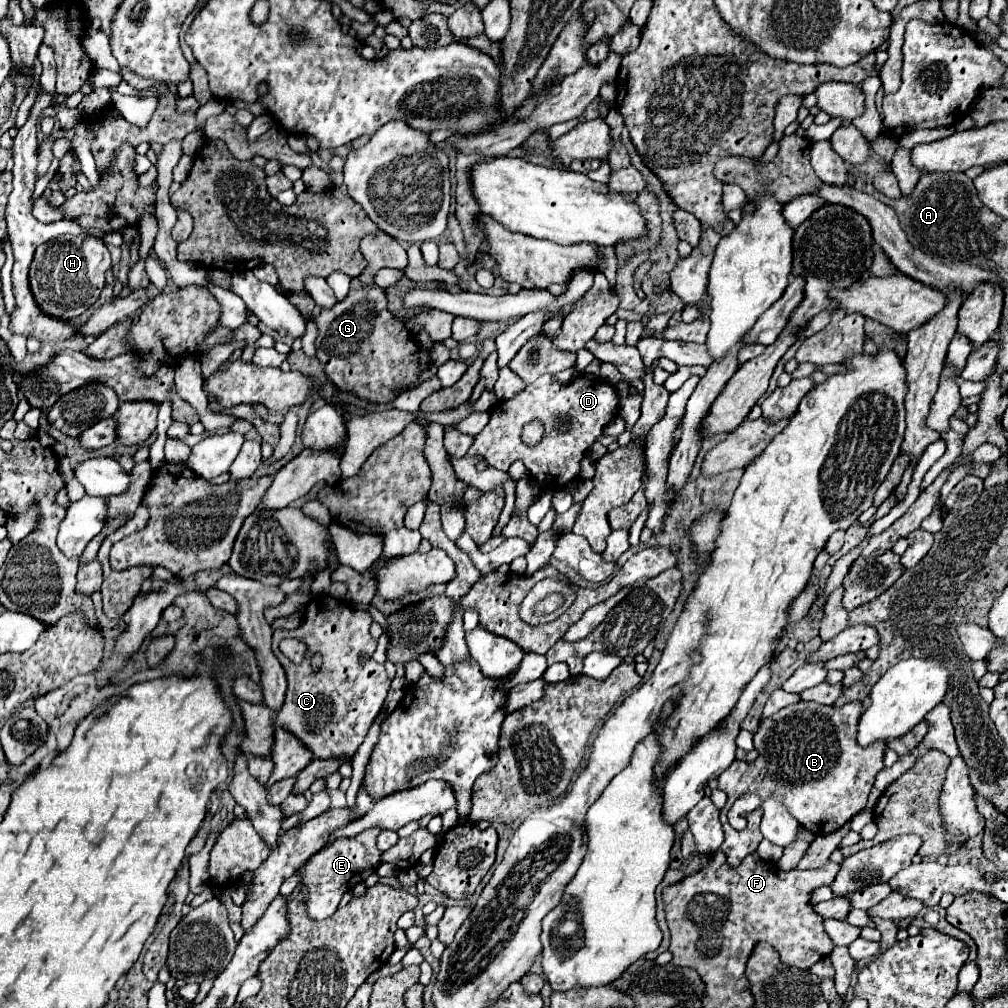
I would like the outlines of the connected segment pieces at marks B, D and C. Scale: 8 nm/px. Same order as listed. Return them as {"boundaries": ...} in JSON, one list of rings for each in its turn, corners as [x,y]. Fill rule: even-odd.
{"boundaries":[[[[800,701],[780,709],[768,719],[762,719],[760,729],[754,735],[754,745],[758,751],[762,751],[758,759],[754,763],[734,761],[718,777],[718,787],[728,795],[726,805],[720,809],[720,823],[726,835],[720,849],[726,853],[730,867],[740,865],[740,861],[748,853],[754,853],[762,841],[758,827],[762,809],[756,809],[752,815],[748,815],[748,827],[742,831],[732,829],[726,819],[728,809],[740,797],[740,793],[752,791],[760,799],[776,797],[786,801],[788,811],[814,835],[840,829],[848,819],[864,809],[874,779],[884,767],[886,745],[880,745],[880,741],[868,749],[858,745],[856,733],[862,713],[864,709],[860,701],[852,701],[842,707],[824,707],[818,703]]],[[[544,375],[514,399],[502,401],[494,407],[490,423],[474,437],[474,445],[470,447],[468,455],[482,455],[500,471],[508,471],[508,467],[520,459],[542,489],[562,489],[580,477],[580,463],[586,451],[602,435],[604,425],[608,425],[616,415],[618,393],[614,385],[608,385],[598,377],[576,377],[570,383],[560,385],[552,381],[550,375]],[[534,419],[544,423],[544,437],[540,445],[526,447],[520,441],[520,431]]],[[[314,597],[304,615],[304,623],[298,629],[274,631],[272,637],[272,651],[282,663],[288,679],[288,689],[284,697],[284,705],[274,715],[274,729],[282,727],[288,729],[308,751],[312,751],[314,759],[350,759],[360,743],[364,741],[370,725],[374,723],[376,715],[380,713],[386,693],[390,689],[390,677],[382,663],[376,663],[372,659],[372,653],[376,651],[378,641],[370,635],[370,623],[372,617],[366,611],[358,611],[354,607],[348,607],[340,603],[334,597]],[[286,637],[294,637],[306,645],[306,659],[296,665],[290,659],[286,659],[278,643]],[[320,653],[324,659],[324,665],[318,673],[310,671],[310,655]],[[360,653],[368,653],[368,661],[364,665],[358,663]],[[334,695],[354,695],[354,699],[348,705],[346,717],[338,717],[336,713],[328,713],[328,705],[334,705]]]]}

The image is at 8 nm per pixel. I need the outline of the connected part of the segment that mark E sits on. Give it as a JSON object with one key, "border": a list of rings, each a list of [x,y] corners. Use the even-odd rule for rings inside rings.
{"border":[[[368,829],[358,837],[334,841],[332,845],[316,853],[312,859],[308,859],[308,863],[300,869],[302,885],[308,891],[306,911],[312,919],[320,921],[324,917],[330,917],[338,909],[342,895],[350,891],[356,883],[366,881],[366,877],[378,869],[378,865],[382,863],[380,861],[382,851],[376,847],[376,837],[378,837],[378,829]]]}

